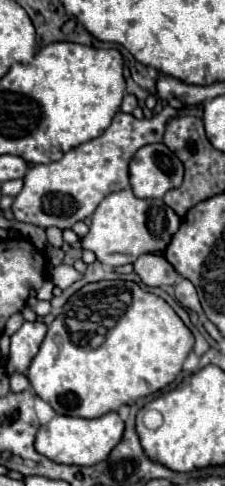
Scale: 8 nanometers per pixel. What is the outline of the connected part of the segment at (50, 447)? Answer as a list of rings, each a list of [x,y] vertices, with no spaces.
[[[109,412],[93,420],[75,418],[75,416],[57,416],[39,428],[35,446],[39,454],[47,456],[53,462],[93,466],[97,462],[103,462],[111,454],[111,450],[121,442],[123,430],[125,430],[125,424],[117,412]]]

